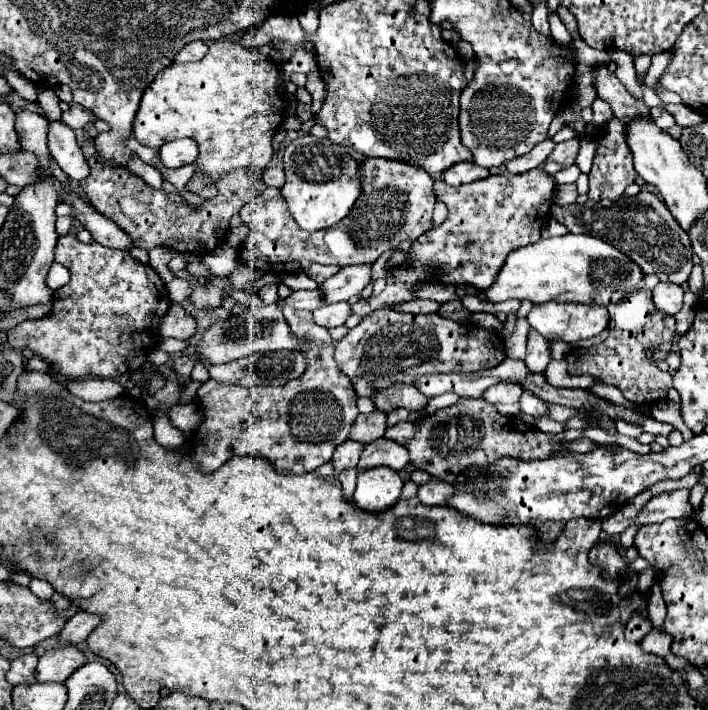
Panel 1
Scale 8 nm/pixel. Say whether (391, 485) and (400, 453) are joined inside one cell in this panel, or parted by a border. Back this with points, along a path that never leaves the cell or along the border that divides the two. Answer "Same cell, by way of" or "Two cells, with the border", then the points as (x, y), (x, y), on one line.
Two cells, with the border (358, 472), (362, 472), (365, 470), (369, 471), (373, 468), (378, 468), (379, 466), (388, 466), (390, 469), (398, 471)

